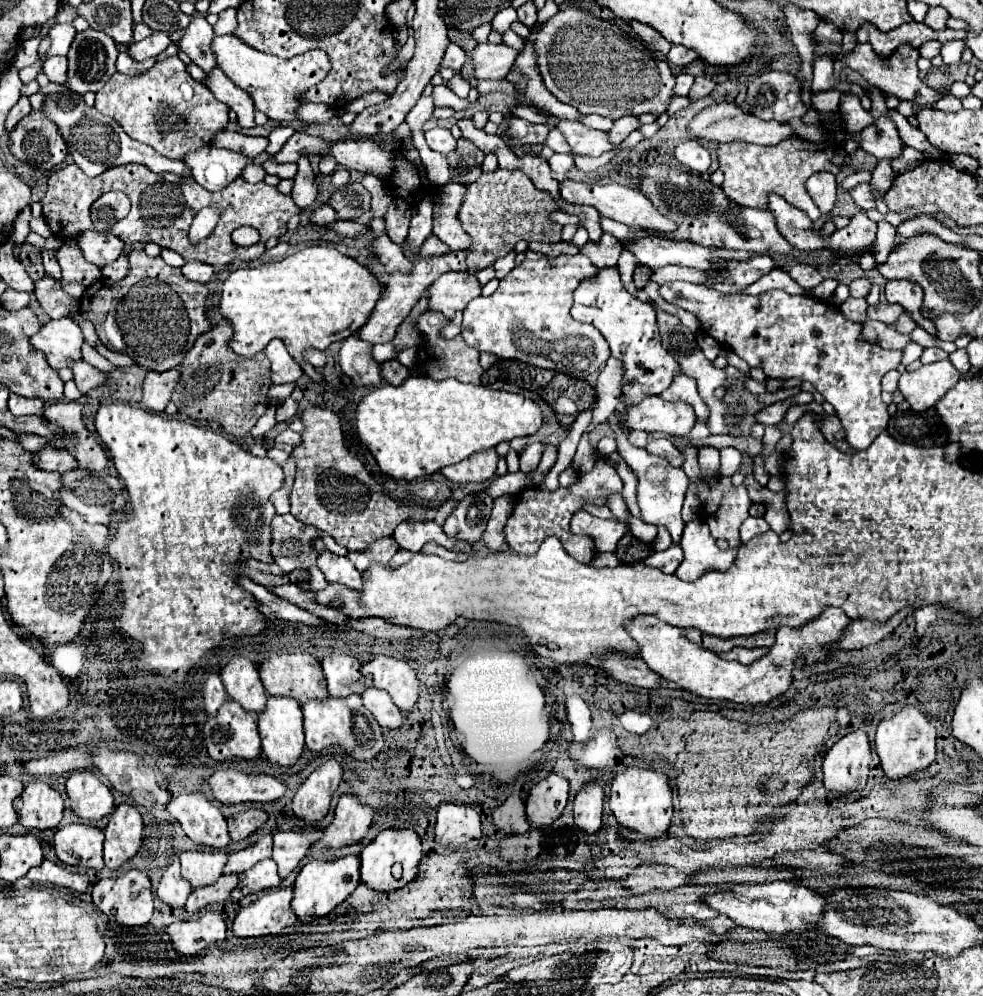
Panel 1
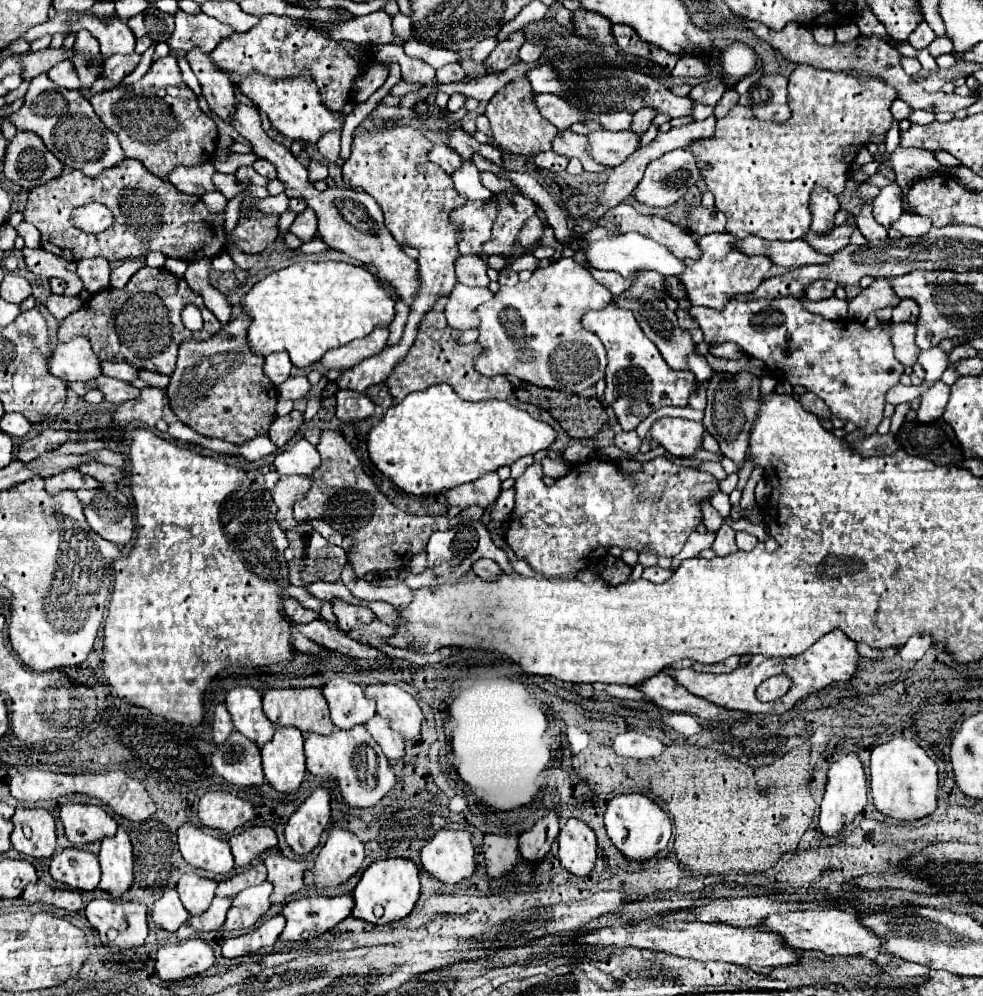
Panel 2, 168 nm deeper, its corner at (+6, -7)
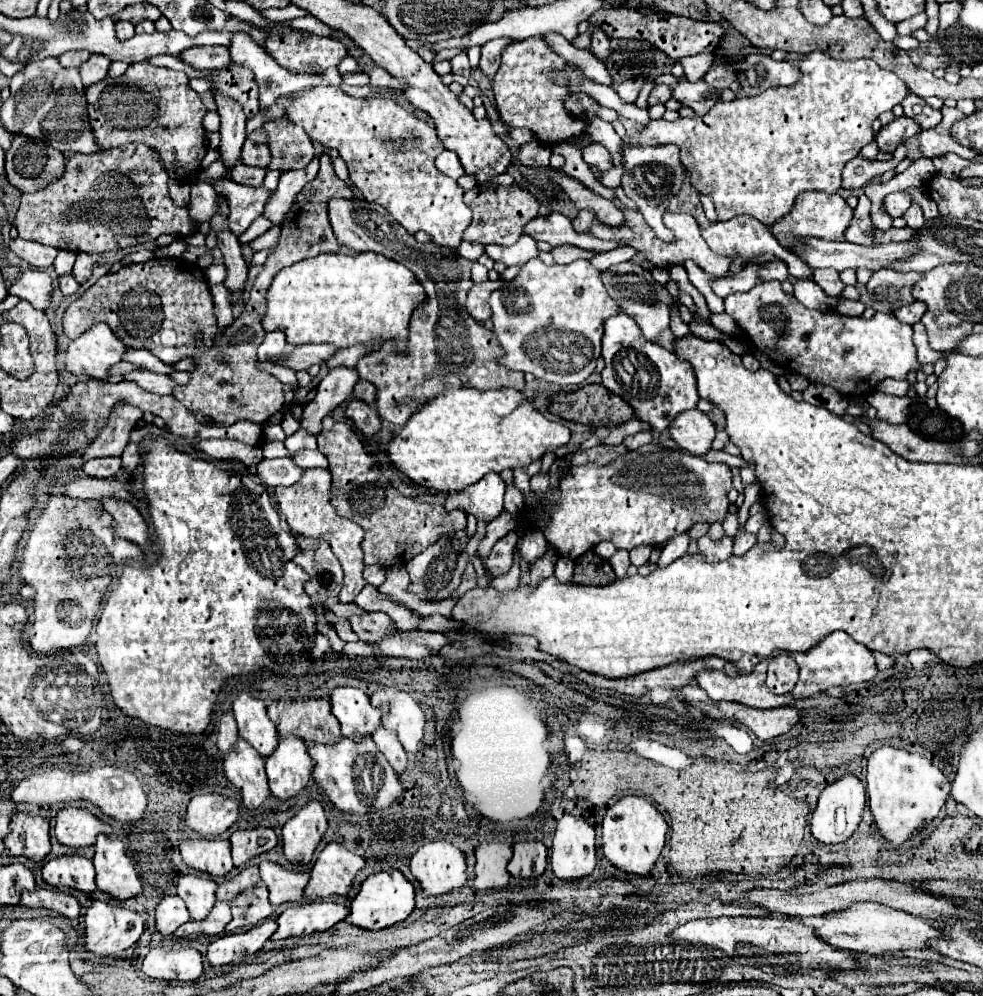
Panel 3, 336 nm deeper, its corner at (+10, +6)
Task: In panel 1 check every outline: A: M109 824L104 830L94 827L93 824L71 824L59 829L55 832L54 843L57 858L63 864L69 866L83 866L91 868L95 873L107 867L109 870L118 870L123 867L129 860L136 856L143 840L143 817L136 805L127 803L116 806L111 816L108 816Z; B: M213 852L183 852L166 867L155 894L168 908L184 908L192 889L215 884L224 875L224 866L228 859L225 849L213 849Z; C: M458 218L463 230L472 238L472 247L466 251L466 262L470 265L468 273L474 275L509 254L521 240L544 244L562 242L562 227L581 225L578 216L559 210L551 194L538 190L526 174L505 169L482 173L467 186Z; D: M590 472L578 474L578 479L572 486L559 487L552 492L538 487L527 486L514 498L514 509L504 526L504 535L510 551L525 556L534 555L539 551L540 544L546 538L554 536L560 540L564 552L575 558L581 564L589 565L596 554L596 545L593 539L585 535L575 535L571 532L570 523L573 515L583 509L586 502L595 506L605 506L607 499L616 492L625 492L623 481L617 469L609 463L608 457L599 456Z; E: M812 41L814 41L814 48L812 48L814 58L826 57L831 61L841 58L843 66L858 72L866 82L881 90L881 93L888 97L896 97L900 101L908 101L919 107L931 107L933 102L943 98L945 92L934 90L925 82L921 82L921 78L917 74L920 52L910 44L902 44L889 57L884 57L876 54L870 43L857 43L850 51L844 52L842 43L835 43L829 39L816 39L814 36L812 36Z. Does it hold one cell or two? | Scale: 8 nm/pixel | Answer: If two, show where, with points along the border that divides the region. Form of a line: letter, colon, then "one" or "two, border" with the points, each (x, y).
A: two, border (104, 830), (103, 863), (105, 865)
B: two, border (179, 858), (180, 876), (192, 888)
C: two, border (558, 210), (553, 211), (547, 218), (551, 222), (562, 226)
D: one
E: one

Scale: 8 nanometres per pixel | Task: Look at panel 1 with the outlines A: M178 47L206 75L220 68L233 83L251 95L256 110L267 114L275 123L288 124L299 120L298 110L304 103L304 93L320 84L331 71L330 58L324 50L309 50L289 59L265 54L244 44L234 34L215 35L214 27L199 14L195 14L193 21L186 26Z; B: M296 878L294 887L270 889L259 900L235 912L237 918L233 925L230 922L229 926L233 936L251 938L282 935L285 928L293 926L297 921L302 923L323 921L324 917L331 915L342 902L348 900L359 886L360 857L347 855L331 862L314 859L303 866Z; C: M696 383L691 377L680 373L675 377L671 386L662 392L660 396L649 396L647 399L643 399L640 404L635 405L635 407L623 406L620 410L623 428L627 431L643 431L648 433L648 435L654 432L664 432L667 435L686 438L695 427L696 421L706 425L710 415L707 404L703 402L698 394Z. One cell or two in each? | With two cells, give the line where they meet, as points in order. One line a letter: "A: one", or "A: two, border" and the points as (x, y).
A: two, border (215, 35), (211, 48), (218, 67)
B: two, border (294, 887), (290, 907), (297, 920)
C: two, border (659, 397), (666, 400), (684, 401), (692, 408), (696, 420)

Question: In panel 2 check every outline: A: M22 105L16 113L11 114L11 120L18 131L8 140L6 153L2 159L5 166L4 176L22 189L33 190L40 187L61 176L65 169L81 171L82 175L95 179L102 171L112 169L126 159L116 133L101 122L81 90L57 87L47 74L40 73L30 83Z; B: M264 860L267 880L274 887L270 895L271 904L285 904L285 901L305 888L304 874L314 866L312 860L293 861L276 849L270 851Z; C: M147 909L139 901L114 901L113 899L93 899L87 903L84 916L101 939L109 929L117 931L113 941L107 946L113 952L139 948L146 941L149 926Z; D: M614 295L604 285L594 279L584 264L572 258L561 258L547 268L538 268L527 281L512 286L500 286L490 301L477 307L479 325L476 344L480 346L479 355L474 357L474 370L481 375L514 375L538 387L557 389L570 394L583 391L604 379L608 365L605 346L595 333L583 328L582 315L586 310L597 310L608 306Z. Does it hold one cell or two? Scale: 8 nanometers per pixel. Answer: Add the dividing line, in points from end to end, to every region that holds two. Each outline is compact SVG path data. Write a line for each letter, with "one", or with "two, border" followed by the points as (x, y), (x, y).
A: two, border (18, 130), (31, 130), (34, 132), (65, 168)
B: one
C: one
D: one

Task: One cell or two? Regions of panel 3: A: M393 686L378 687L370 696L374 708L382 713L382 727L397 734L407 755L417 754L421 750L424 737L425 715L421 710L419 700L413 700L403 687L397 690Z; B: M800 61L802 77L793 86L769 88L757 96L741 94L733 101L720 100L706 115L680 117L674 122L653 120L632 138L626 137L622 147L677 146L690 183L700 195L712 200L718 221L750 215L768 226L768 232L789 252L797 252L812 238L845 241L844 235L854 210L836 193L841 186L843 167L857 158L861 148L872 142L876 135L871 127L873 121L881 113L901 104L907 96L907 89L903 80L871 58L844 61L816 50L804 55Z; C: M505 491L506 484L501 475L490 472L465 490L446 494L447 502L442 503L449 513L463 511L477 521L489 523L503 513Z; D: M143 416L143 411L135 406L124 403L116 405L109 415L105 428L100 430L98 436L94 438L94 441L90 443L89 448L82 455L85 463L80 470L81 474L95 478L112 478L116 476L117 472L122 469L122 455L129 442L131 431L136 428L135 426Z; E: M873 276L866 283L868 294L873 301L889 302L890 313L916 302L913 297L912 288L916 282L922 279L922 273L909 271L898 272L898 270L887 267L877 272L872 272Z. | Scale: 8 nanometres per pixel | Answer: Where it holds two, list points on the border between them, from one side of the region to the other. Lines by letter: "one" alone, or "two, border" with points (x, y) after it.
A: one
B: two, border (835, 193), (816, 190), (803, 192), (794, 201), (790, 212), (768, 227)
C: one
D: two, border (121, 457), (94, 457), (85, 461)
E: one

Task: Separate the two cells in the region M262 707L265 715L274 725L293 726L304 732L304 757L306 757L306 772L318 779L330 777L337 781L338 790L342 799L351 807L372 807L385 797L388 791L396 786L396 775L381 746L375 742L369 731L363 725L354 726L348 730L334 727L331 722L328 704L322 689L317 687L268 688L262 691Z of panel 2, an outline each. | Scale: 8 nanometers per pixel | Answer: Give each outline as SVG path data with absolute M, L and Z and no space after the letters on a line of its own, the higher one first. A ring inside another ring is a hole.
M290 685L280 688L268 688L262 691L262 707L265 715L274 725L293 726L302 732L312 731L327 735L334 728L331 722L328 704L322 689L317 687L292 687Z
M363 725L348 730L334 727L327 735L304 732L304 757L306 772L318 779L330 777L336 780L340 796L351 807L372 807L396 786L392 764Z

